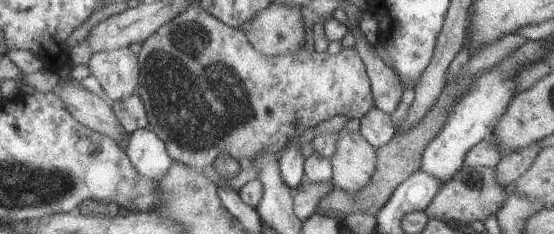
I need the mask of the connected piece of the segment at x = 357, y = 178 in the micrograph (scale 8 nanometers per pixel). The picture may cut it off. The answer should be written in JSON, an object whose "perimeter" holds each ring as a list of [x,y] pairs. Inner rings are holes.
{"perimeter":[[[359,132],[338,133],[335,154],[329,159],[336,187],[356,193],[366,187],[376,167],[376,149]]]}

